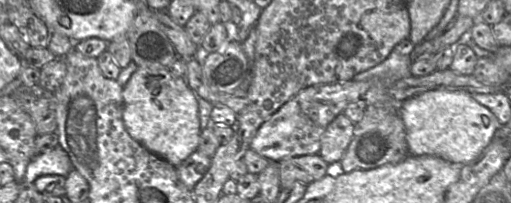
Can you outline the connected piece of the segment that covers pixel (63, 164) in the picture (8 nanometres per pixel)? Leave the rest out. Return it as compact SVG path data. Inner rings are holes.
M58 145L53 150L37 154L28 164L23 182L34 182L45 175L67 176L73 170L67 153Z

